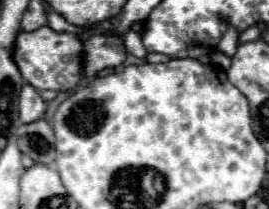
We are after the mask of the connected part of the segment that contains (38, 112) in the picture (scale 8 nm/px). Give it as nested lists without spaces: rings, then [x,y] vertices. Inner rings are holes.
[[[24,83],[20,93],[20,121],[34,123],[44,115],[44,111],[46,111],[46,103],[40,97],[40,93],[32,85]]]

